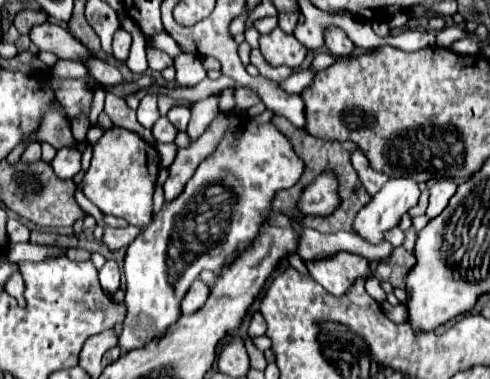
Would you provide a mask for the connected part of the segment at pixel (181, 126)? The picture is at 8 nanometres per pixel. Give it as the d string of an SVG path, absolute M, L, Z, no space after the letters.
M174 107L174 109L168 113L168 121L170 121L178 131L186 131L188 121L190 121L190 109L186 109L186 107Z

